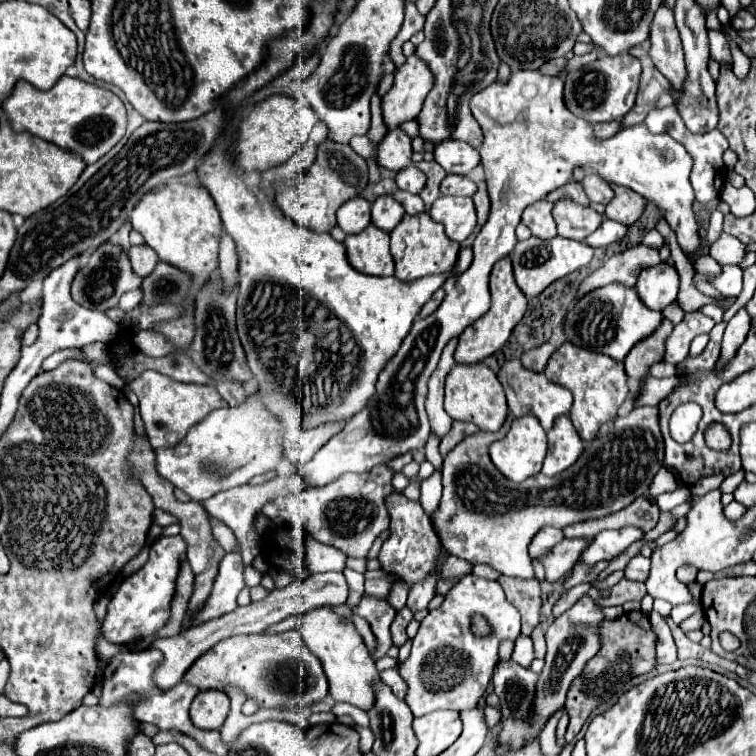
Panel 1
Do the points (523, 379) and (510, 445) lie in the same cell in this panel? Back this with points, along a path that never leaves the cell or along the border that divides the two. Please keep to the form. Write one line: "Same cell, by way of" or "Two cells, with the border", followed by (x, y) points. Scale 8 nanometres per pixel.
Two cells, with the border (513, 418), (520, 418), (524, 415), (533, 415), (534, 417), (536, 417), (538, 421), (540, 421), (540, 425), (542, 425), (544, 431), (547, 432)

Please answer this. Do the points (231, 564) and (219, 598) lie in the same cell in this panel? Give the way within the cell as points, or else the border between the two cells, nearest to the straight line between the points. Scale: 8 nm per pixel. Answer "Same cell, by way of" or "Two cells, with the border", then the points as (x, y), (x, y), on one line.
Same cell, by way of (224, 595)

